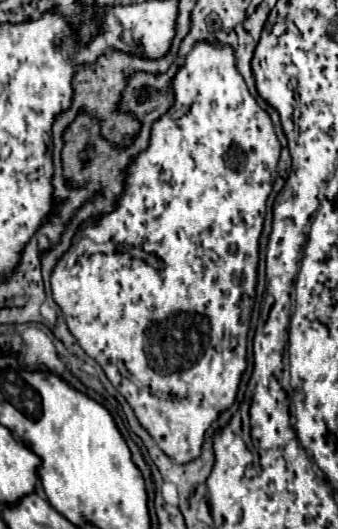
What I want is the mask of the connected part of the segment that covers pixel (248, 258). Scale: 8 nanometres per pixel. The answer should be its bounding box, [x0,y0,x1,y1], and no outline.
[52,41,280,463]

